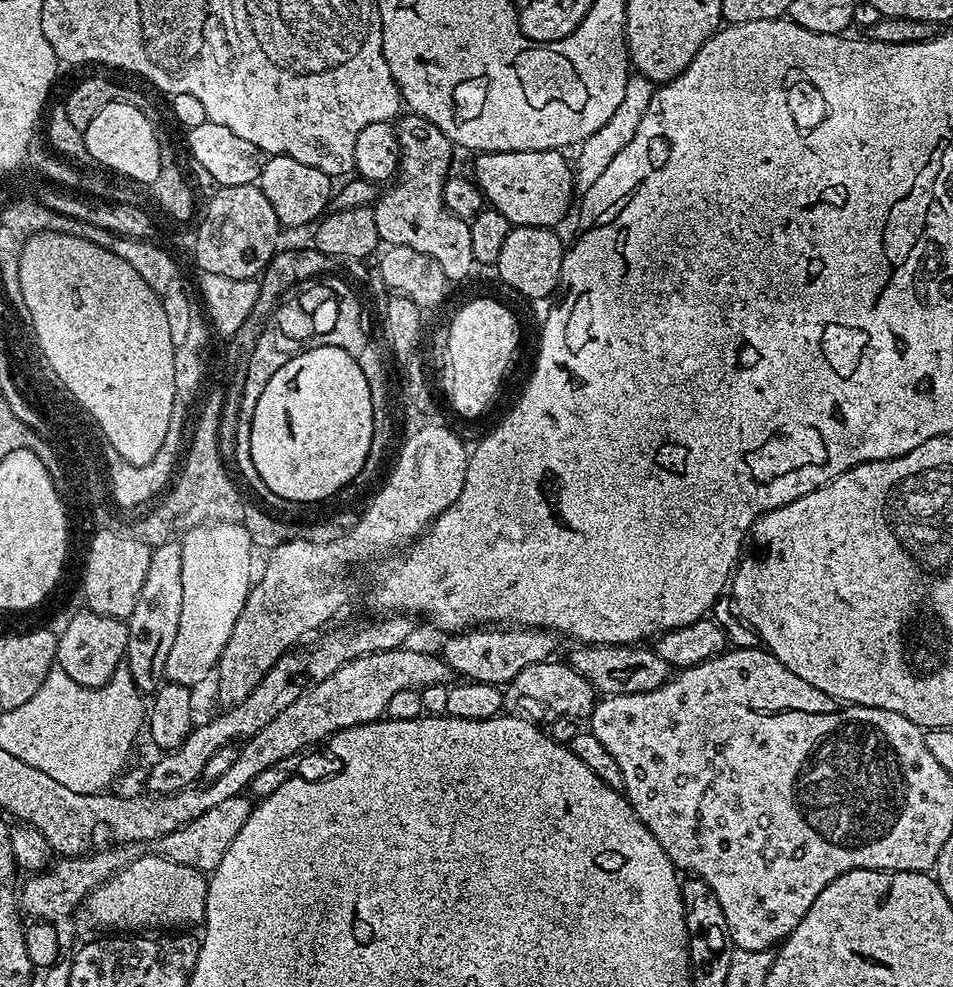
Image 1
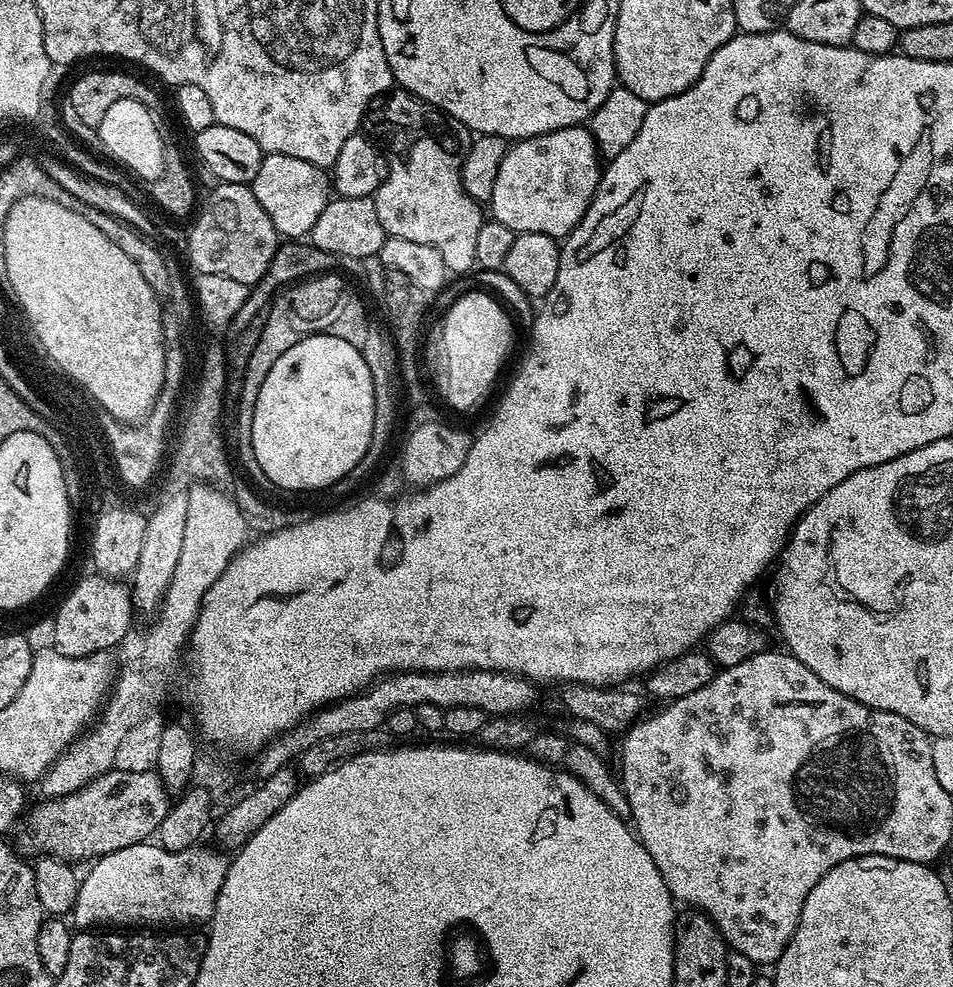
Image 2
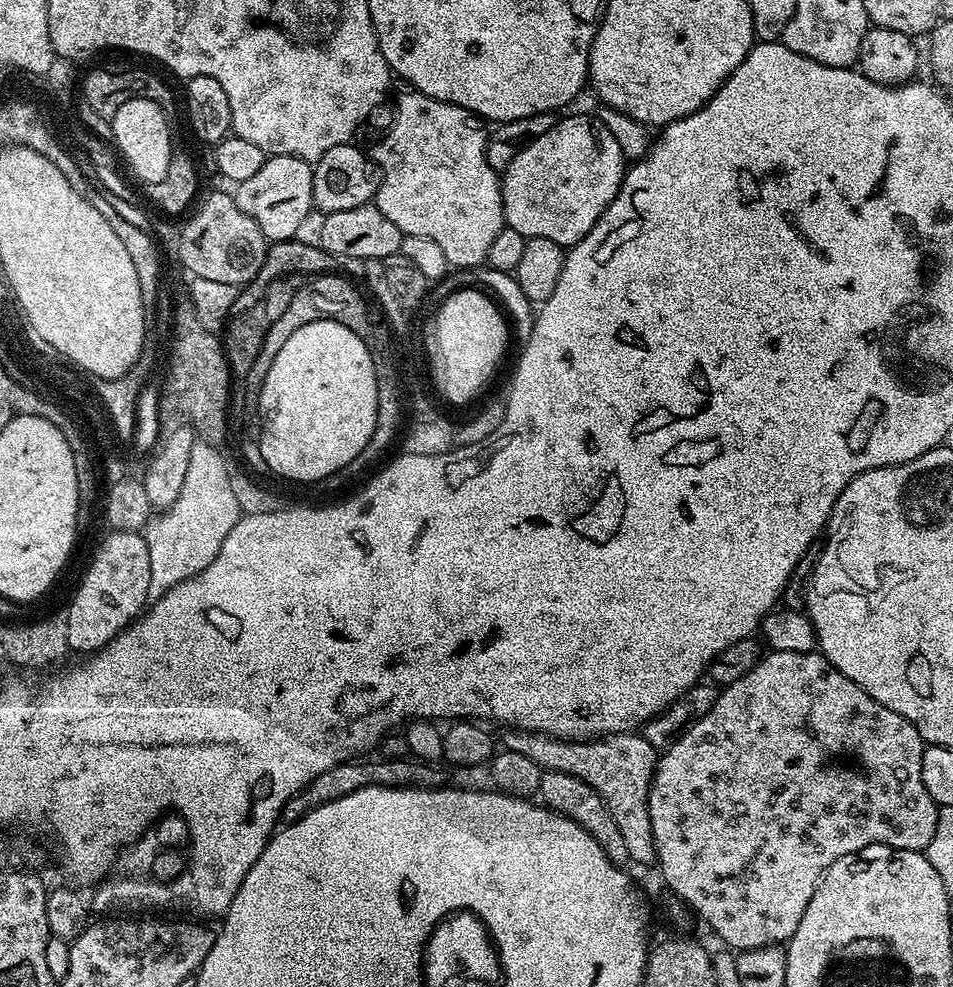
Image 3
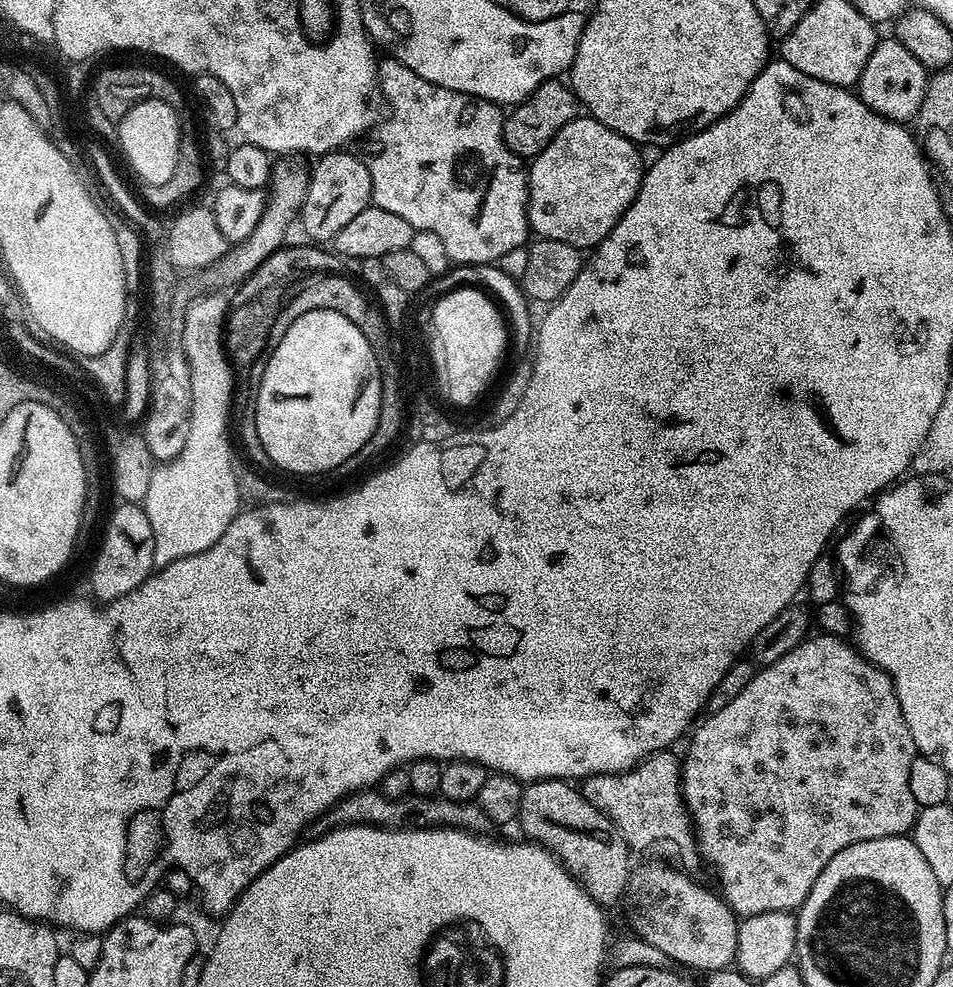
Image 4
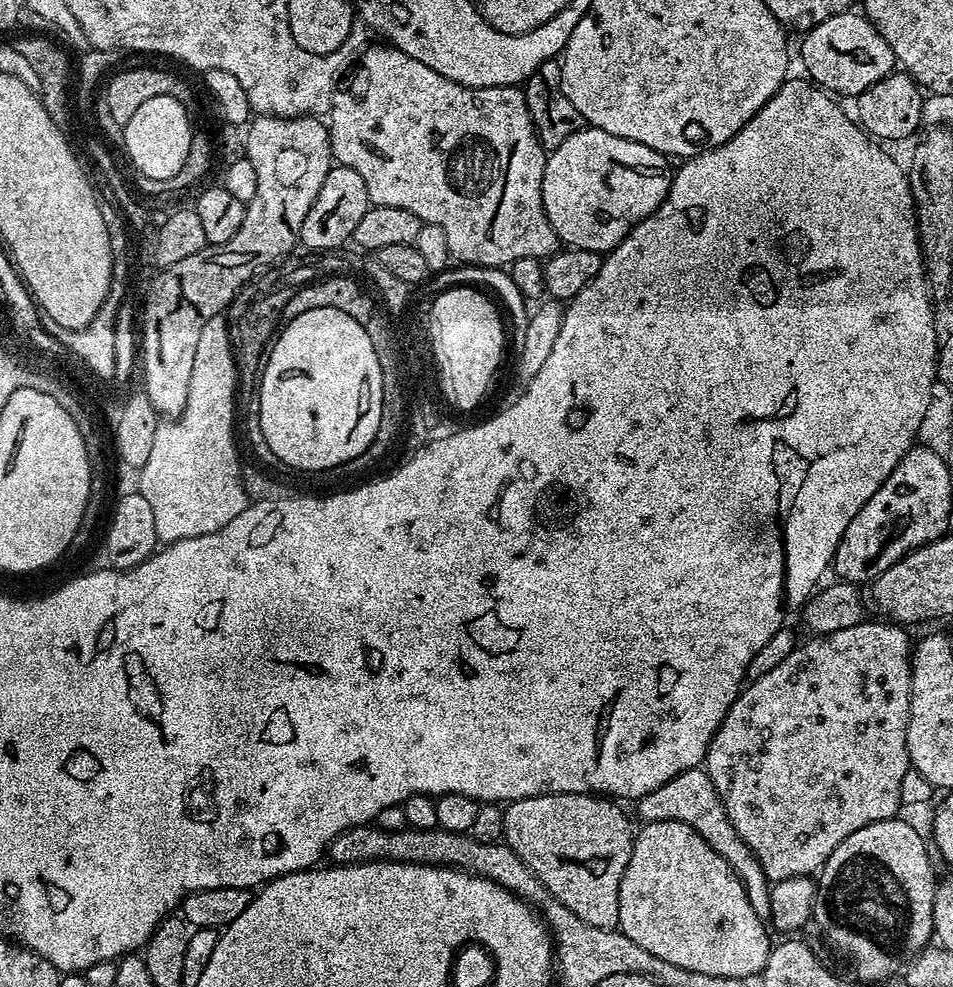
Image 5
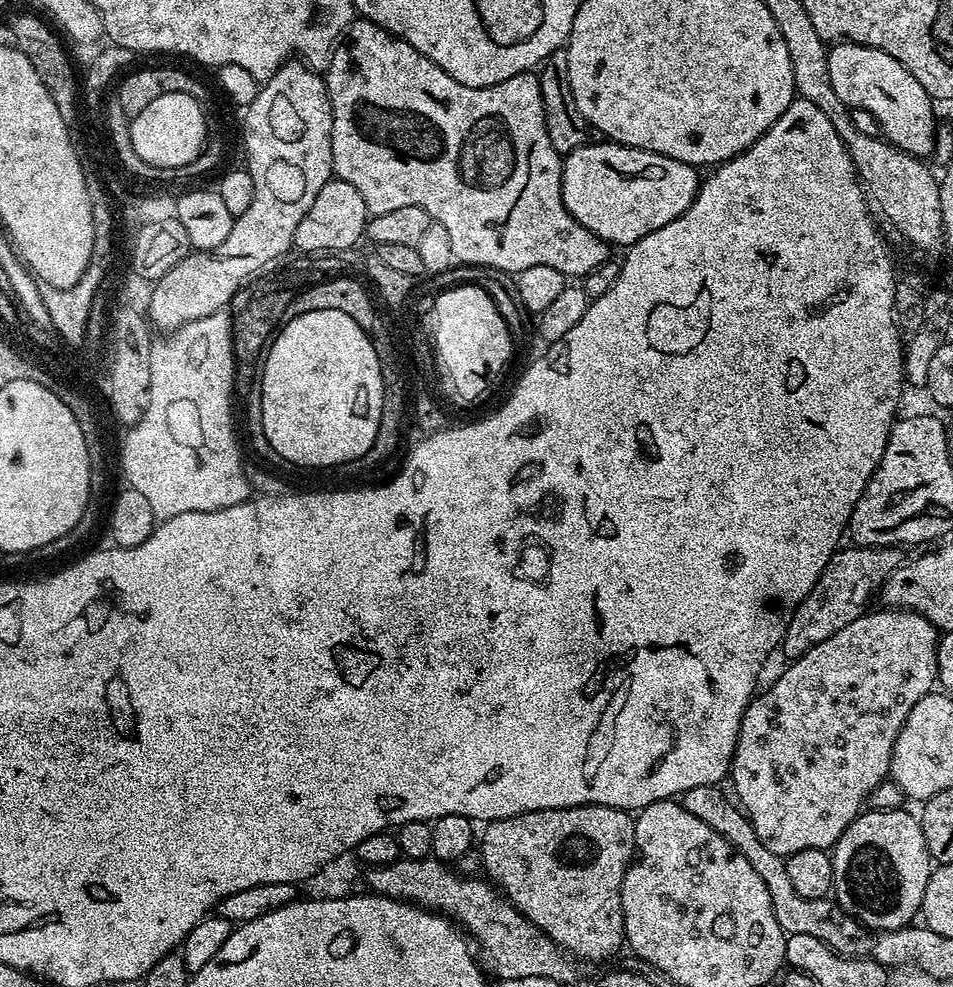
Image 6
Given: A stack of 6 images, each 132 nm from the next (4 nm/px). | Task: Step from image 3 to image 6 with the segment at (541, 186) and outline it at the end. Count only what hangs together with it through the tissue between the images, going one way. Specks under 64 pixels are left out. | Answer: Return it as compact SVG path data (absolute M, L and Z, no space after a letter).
M589 142L578 150L567 153L560 170L560 193L566 210L599 240L605 240L610 246L634 245L646 234L666 226L666 222L674 222L674 218L681 216L694 202L702 176L701 173L696 173L699 171L693 165L666 158L662 154L627 148L624 144L600 143L604 144Z

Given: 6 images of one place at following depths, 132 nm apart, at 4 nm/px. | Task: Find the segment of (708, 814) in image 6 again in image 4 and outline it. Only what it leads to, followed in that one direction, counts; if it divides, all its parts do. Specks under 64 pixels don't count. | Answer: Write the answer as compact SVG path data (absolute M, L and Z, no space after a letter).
M672 750L656 752L628 772L587 776L582 781L582 791L590 806L610 818L633 853L653 852L656 855L653 857L692 870L698 861L698 845L694 839L692 818L684 805L682 760L674 753Z

